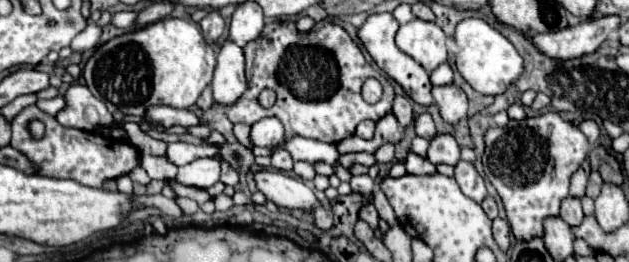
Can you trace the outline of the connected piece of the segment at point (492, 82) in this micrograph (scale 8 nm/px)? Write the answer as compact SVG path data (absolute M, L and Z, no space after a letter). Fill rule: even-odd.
M483 19L461 21L455 31L455 43L459 47L457 71L475 91L483 95L495 97L495 95L505 93L507 87L515 83L515 79L523 73L523 57L497 29L487 25Z

